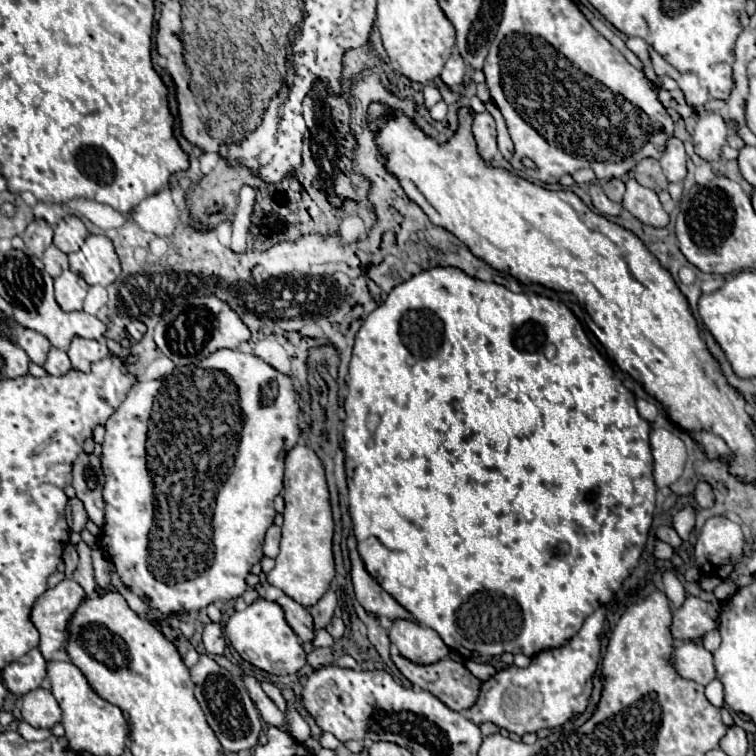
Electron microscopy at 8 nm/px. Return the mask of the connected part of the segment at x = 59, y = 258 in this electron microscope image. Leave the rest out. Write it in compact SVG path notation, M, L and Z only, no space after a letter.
M51 244L47 250L45 250L45 254L43 254L43 264L45 264L45 270L55 278L55 276L59 276L65 268L69 268L69 262L67 262L67 254L65 252L61 252L55 244Z

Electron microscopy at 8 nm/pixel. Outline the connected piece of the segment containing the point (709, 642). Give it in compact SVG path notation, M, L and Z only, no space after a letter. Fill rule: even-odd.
M713 630L703 637L703 646L705 649L709 650L711 653L714 653L717 648L720 646L721 637L718 630Z

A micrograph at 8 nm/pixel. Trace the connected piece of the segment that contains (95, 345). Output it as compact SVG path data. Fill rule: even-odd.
M73 338L67 356L71 358L71 364L73 364L75 370L91 372L91 364L107 358L109 350L107 350L107 346L103 342L85 340L85 338Z

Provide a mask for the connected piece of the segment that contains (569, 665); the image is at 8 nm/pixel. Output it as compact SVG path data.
M605 608L595 610L581 626L581 630L561 648L547 650L533 656L531 666L509 666L483 682L481 694L471 708L475 724L493 722L515 734L537 732L541 728L557 728L571 720L573 714L583 714L593 692L593 676L601 658L601 630L605 622Z

